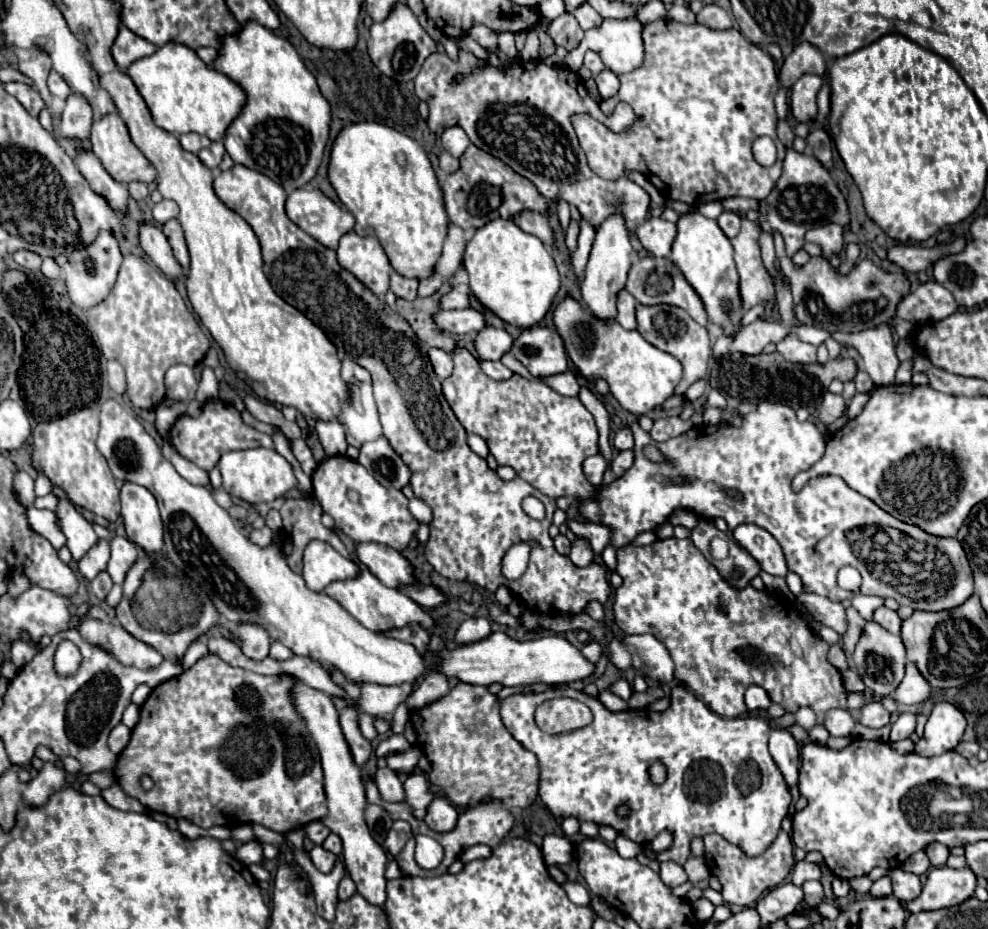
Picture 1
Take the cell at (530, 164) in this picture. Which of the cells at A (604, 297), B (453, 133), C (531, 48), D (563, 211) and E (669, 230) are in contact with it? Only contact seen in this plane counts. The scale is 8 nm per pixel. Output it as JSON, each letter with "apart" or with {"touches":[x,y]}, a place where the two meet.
{"A":{"touches":[624,221]},"B":{"touches":[461,128]},"C":{"touches":[527,60]},"D":{"touches":[563,200]},"E":{"touches":[640,224]}}

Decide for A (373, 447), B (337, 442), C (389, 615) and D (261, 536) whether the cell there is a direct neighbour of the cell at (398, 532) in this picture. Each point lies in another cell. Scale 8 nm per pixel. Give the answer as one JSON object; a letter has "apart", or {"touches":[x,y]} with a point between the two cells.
{"A":{"touches":[375,478]},"B":{"touches":[335,455]},"C":"apart","D":"apart"}

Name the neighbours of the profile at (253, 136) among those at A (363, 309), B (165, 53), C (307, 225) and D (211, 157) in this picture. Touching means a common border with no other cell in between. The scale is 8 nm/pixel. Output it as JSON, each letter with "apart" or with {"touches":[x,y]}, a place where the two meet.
{"A":{"touches":[263,174]},"B":{"touches":[238,85]},"C":{"touches":[297,188]},"D":{"touches":[223,146]}}

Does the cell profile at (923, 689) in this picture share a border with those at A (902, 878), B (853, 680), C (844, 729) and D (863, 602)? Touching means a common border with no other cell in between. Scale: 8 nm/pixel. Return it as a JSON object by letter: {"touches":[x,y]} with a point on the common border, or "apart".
{"A":"apart","B":"apart","C":"apart","D":"apart"}

